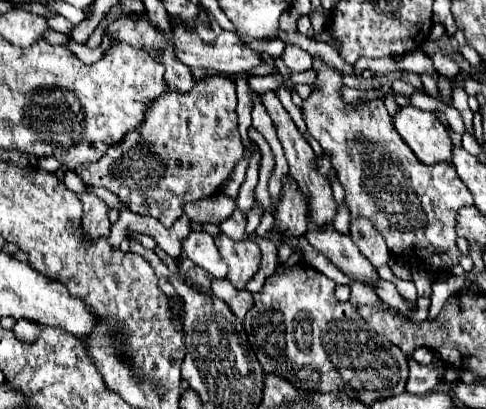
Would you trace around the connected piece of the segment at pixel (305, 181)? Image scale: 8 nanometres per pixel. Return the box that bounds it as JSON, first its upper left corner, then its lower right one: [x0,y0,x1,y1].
[261,92,337,226]

